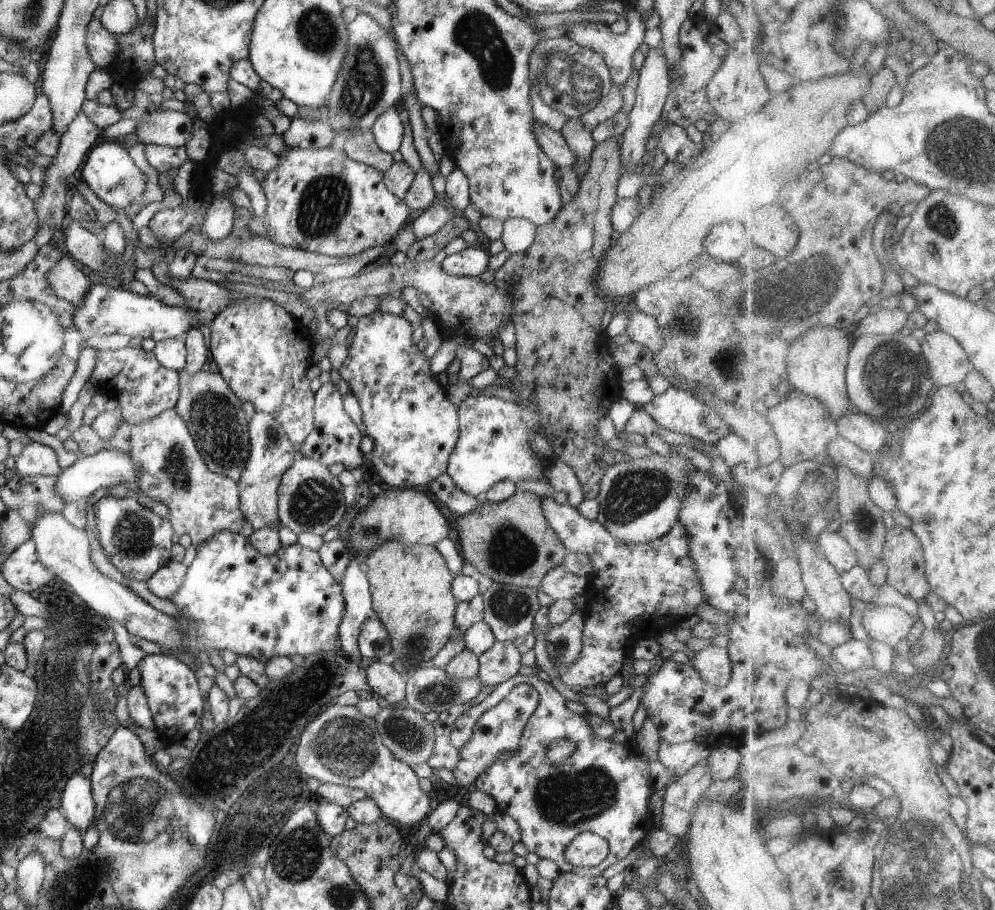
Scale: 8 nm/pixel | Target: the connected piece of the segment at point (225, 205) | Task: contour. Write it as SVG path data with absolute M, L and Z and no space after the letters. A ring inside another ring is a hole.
M226 198L214 199L205 212L205 220L199 226L199 233L211 241L221 241L232 233L235 206Z

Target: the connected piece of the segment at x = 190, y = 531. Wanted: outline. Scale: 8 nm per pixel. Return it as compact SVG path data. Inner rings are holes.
M175 408L162 411L156 418L139 425L122 421L109 439L101 439L90 425L82 425L71 434L72 440L84 457L102 449L118 449L130 455L138 471L136 485L144 495L166 504L174 532L178 536L188 534L194 547L203 545L217 532L239 532L247 520L240 510L237 482L213 473L206 466L186 423Z

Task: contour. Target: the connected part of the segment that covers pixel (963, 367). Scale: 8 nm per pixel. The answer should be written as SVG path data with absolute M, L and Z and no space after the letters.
M946 331L926 334L923 349L930 361L934 380L940 388L966 382L975 368L964 344Z

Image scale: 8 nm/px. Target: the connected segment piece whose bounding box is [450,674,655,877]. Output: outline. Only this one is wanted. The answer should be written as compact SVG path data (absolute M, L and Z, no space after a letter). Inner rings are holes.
M514 675L506 682L500 683L494 691L479 704L472 705L468 711L460 715L450 727L451 743L459 750L472 736L475 722L481 714L496 706L517 684L531 684L539 694L536 709L528 719L521 734L520 748L512 758L498 759L492 763L474 781L474 786L479 791L484 791L491 796L497 804L498 810L510 815L520 827L520 841L526 846L528 852L538 854L540 859L556 862L562 873L574 873L583 877L597 877L614 862L626 858L632 849L640 845L646 835L654 828L655 824L650 815L648 803L653 793L649 765L642 760L633 750L618 744L611 739L603 739L594 734L588 724L587 714L578 714L570 711L565 706L565 699L560 692L554 689L552 683L546 682L536 675ZM558 739L566 739L575 744L575 752L566 762L551 765L546 762L547 746ZM583 832L591 832L601 836L609 844L609 853L598 866L592 868L574 867L566 862L564 851L576 836Z

